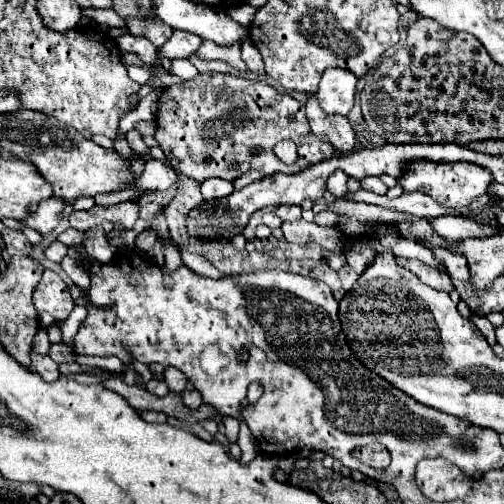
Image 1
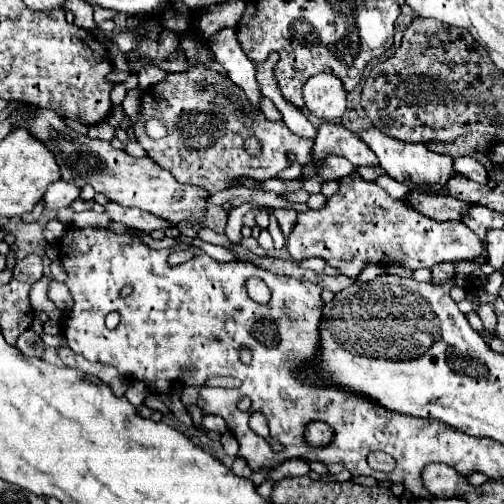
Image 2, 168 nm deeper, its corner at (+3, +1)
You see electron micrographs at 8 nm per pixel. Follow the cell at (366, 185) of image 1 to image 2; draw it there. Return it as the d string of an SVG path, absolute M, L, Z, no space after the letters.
M358 173L340 181L340 191L328 199L326 207L298 213L286 249L294 261L322 257L328 265L352 279L358 277L366 263L398 263L416 271L420 267L434 267L442 261L476 261L486 255L480 237L462 221L438 223L424 217L414 209L408 209L400 199L392 199L374 181L362 179Z

